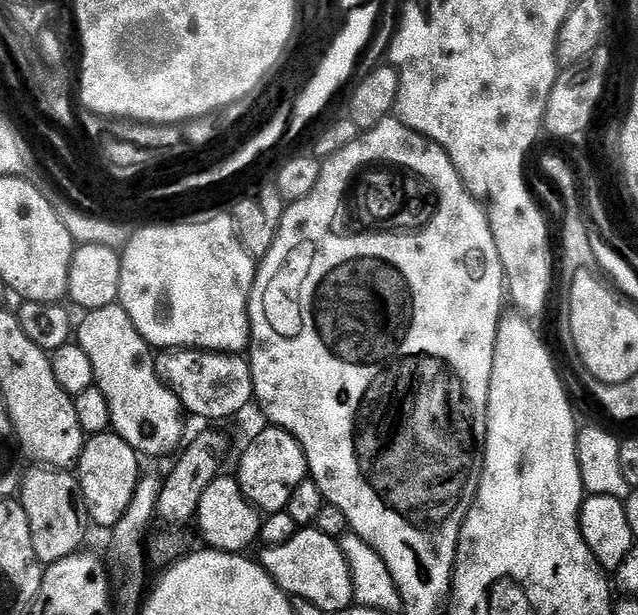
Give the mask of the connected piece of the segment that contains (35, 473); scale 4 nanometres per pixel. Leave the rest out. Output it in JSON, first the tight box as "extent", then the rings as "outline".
{"extent":[18,465,90,566],"outline":[[[39,465],[30,468],[23,472],[18,495],[25,514],[28,515],[32,547],[35,548],[36,557],[43,566],[47,566],[62,558],[70,557],[83,546],[81,544],[86,537],[88,527],[90,528],[90,520],[83,491],[73,472]]]}

